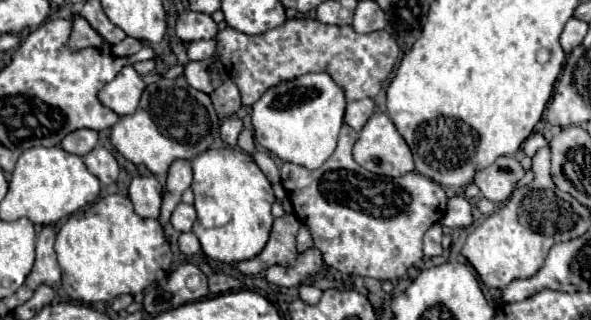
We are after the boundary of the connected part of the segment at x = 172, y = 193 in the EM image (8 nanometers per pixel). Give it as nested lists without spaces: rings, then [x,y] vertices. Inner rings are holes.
[[[178,159],[178,163],[170,165],[168,171],[168,183],[166,183],[166,191],[164,191],[164,203],[162,203],[162,213],[158,217],[158,221],[162,225],[170,223],[170,215],[176,209],[176,205],[182,201],[182,193],[184,189],[188,189],[192,183],[192,167],[190,161],[182,161]]]

